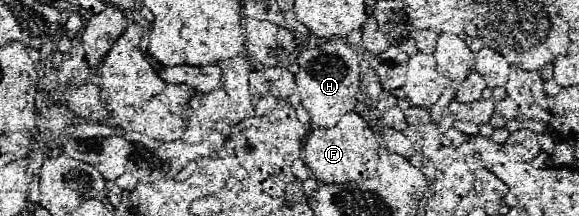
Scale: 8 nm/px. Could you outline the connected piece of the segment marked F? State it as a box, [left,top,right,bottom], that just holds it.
[303,111,377,183]

